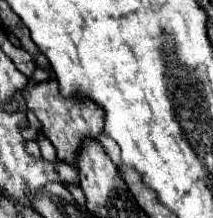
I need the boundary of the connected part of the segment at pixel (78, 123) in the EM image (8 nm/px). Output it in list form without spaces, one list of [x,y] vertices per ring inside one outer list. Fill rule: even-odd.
[[[56,79],[42,81],[42,83],[28,81],[28,87],[22,89],[22,99],[24,99],[26,109],[32,111],[42,123],[42,131],[46,139],[50,139],[52,145],[56,147],[58,159],[64,159],[70,165],[74,165],[76,161],[76,153],[82,145],[82,139],[98,137],[98,133],[104,129],[104,111],[96,103],[90,103],[88,99],[62,97]]]

